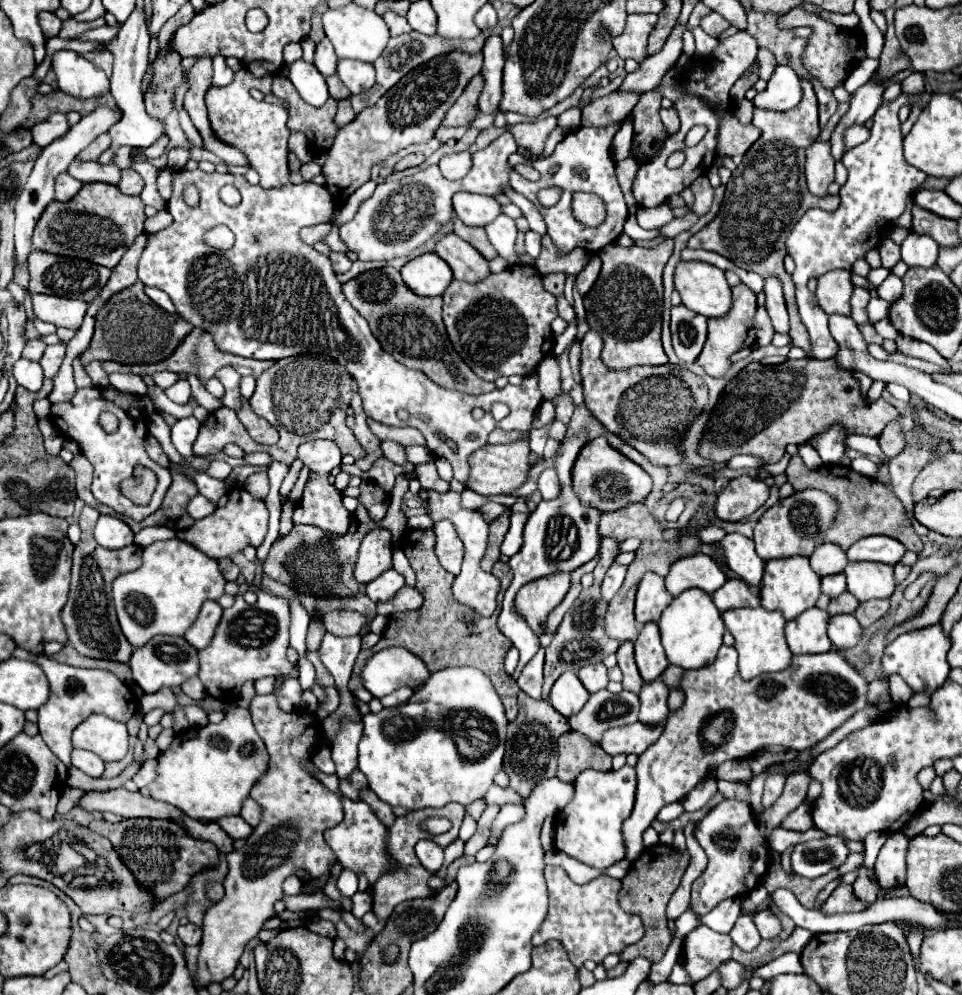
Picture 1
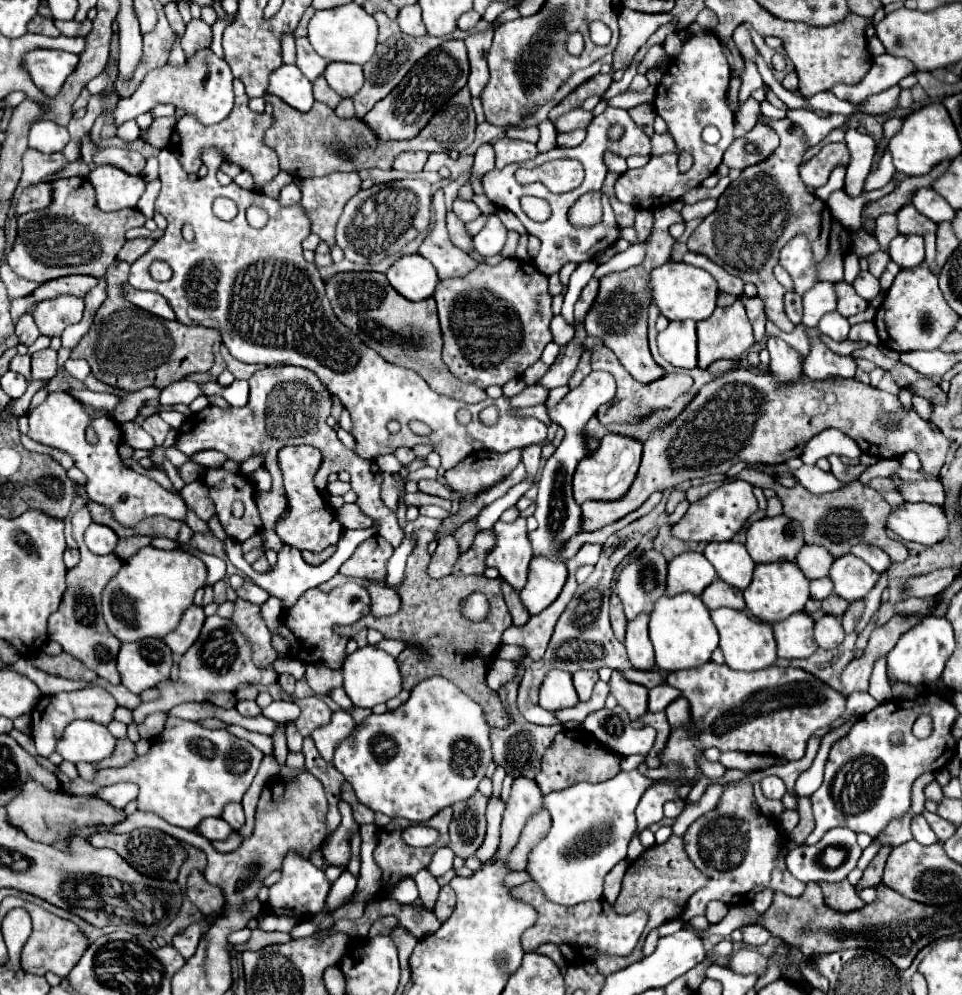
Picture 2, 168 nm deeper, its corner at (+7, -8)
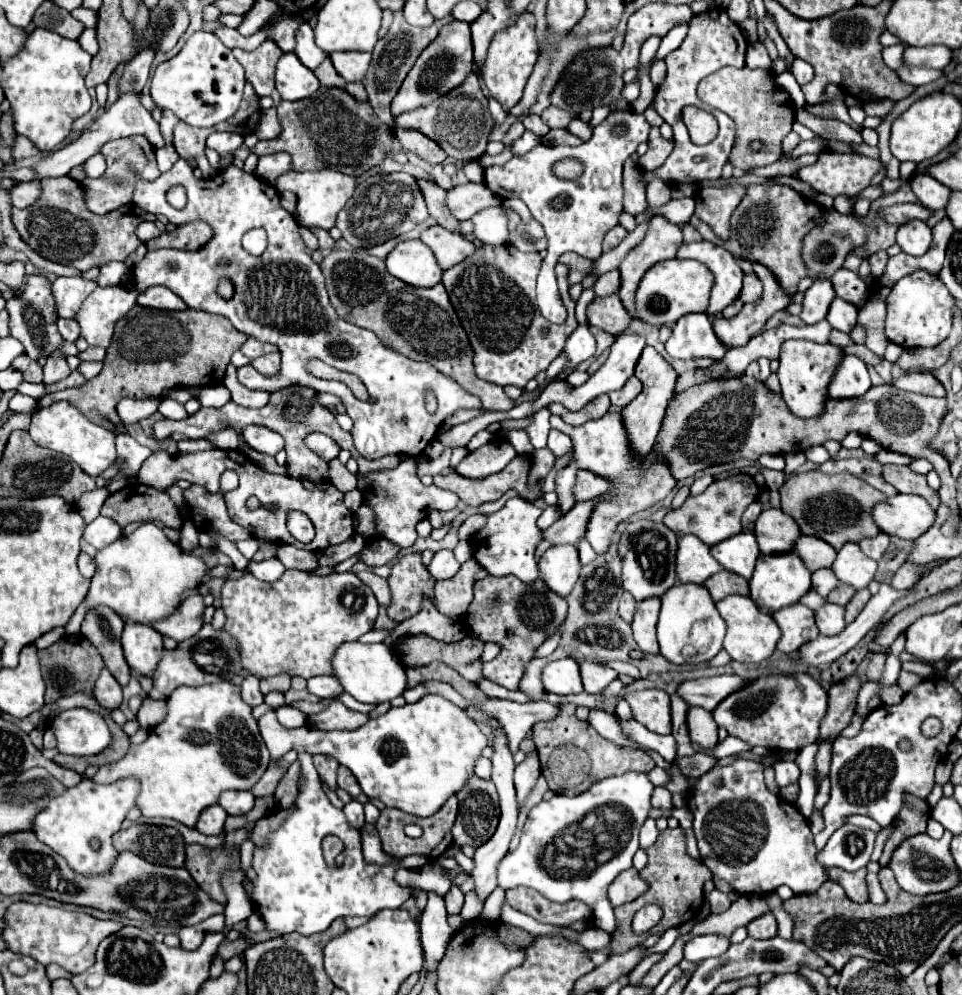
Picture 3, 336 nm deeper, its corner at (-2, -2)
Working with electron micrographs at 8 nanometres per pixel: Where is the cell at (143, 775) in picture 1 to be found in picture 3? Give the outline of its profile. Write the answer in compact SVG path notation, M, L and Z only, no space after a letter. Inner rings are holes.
M84 779L76 787L64 789L64 793L52 797L48 807L36 815L32 831L36 833L38 841L64 857L70 869L74 869L76 873L84 877L110 873L114 861L118 859L118 851L112 847L112 835L120 831L126 813L134 807L138 787L140 785L136 779L122 779L114 785L98 785L90 779ZM92 837L98 837L102 841L100 851L94 851L90 847Z

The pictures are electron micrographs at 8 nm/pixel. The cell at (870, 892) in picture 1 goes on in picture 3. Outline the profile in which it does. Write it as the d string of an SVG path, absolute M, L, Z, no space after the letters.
M906 795L906 801L898 813L898 817L894 819L894 829L888 837L888 841L884 843L884 853L880 857L880 867L886 867L894 849L912 835L918 833L926 833L926 823L930 819L930 803L926 799L920 797L910 797Z

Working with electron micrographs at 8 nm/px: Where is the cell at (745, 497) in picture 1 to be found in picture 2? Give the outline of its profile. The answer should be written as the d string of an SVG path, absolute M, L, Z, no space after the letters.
M739 479L721 485L719 489L711 491L707 497L689 505L687 513L679 523L673 525L671 533L683 541L707 541L707 543L729 541L743 527L743 523L757 511L757 499L751 489L753 489L751 483Z

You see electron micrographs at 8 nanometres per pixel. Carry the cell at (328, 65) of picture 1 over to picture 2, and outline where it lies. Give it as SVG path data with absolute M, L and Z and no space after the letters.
M305 37L303 39L297 39L297 63L295 65L301 69L301 73L305 73L305 77L309 81L315 81L327 69L327 61L321 59L313 51L309 39L305 39Z

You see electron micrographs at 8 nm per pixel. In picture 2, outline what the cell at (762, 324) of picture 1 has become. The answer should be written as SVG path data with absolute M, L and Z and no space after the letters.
M745 297L745 309L747 309L747 317L749 317L751 325L753 325L755 341L761 343L761 339L765 337L765 321L767 321L761 299L759 299L759 297L753 297L753 299Z

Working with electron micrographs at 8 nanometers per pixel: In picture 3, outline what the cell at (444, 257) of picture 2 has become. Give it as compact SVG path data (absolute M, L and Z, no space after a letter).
M440 225L424 229L420 235L420 241L424 241L432 249L440 269L450 269L450 267L462 263L466 257L470 257L470 253L474 253L472 241L468 241L466 237L452 233Z

